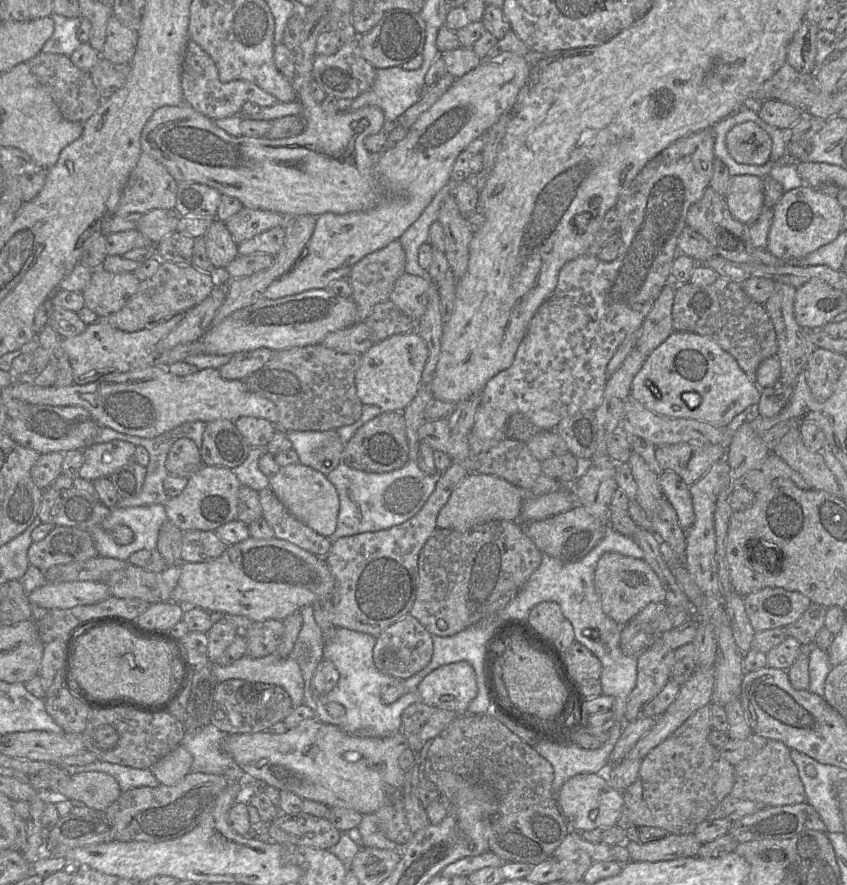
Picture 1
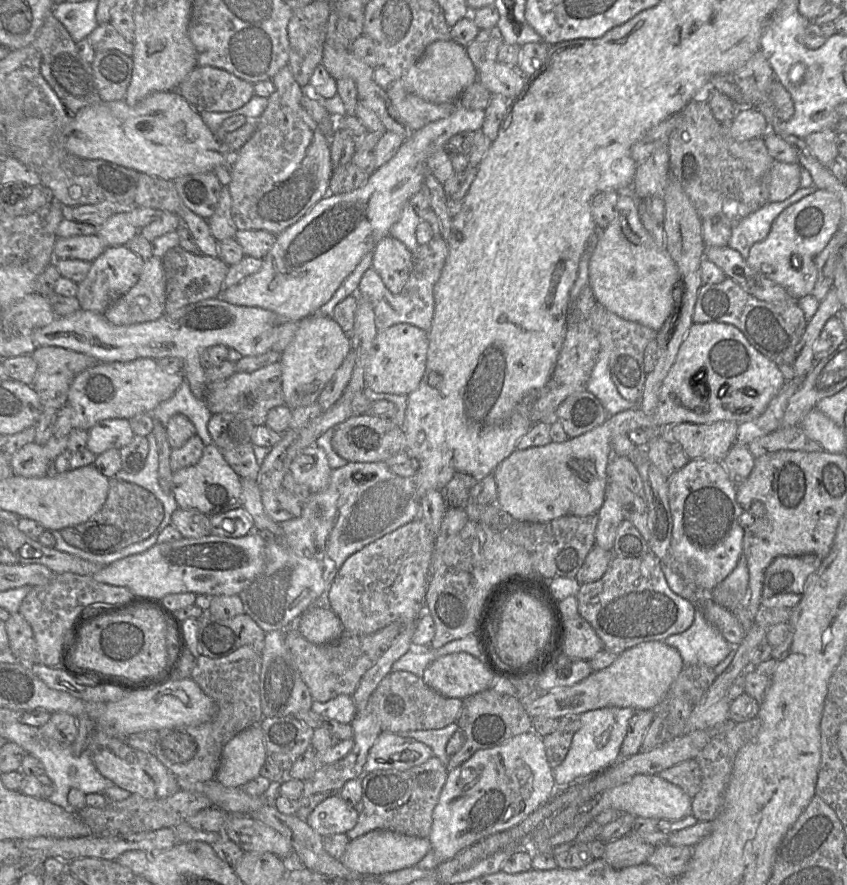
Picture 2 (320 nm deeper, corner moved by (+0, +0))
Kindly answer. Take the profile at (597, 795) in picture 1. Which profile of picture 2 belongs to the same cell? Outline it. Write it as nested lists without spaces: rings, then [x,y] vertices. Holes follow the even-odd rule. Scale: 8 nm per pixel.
[[[658,774],[636,775],[627,782],[602,792],[585,808],[594,818],[601,812],[614,809],[635,817],[678,820],[691,814],[692,799],[678,786]]]

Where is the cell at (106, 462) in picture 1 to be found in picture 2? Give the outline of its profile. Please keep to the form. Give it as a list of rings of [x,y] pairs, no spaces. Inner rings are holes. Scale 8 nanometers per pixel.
[[[124,418],[105,419],[97,422],[88,431],[86,448],[95,455],[109,449],[121,449],[134,438],[129,420]]]

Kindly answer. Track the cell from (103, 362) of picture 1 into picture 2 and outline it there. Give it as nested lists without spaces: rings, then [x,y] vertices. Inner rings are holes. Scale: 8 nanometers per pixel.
[[[56,346],[37,347],[31,355],[37,363],[32,387],[42,408],[54,408],[57,411],[67,404],[74,378],[99,363],[84,353]]]

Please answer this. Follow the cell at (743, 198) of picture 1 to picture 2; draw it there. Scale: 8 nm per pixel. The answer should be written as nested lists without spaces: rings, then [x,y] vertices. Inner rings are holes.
[[[774,161],[767,175],[770,202],[785,200],[800,188],[801,169],[798,162]]]

